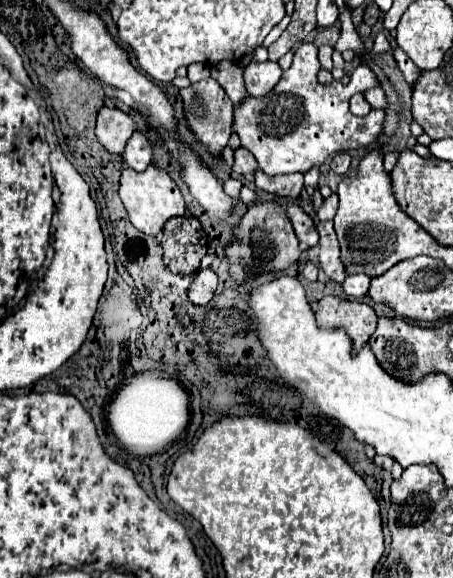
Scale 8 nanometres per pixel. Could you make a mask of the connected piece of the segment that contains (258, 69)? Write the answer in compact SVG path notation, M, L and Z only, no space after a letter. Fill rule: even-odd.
M251 62L245 68L245 86L247 86L249 96L253 96L253 98L267 96L279 82L281 74L283 74L283 70L279 68L279 64Z

